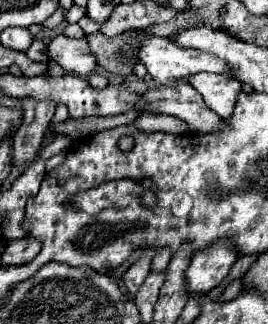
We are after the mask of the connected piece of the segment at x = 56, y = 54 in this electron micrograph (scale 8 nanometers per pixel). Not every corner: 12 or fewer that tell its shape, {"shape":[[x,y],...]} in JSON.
{"shape":[[58,35],[48,55],[66,73],[96,69],[86,39]]}

